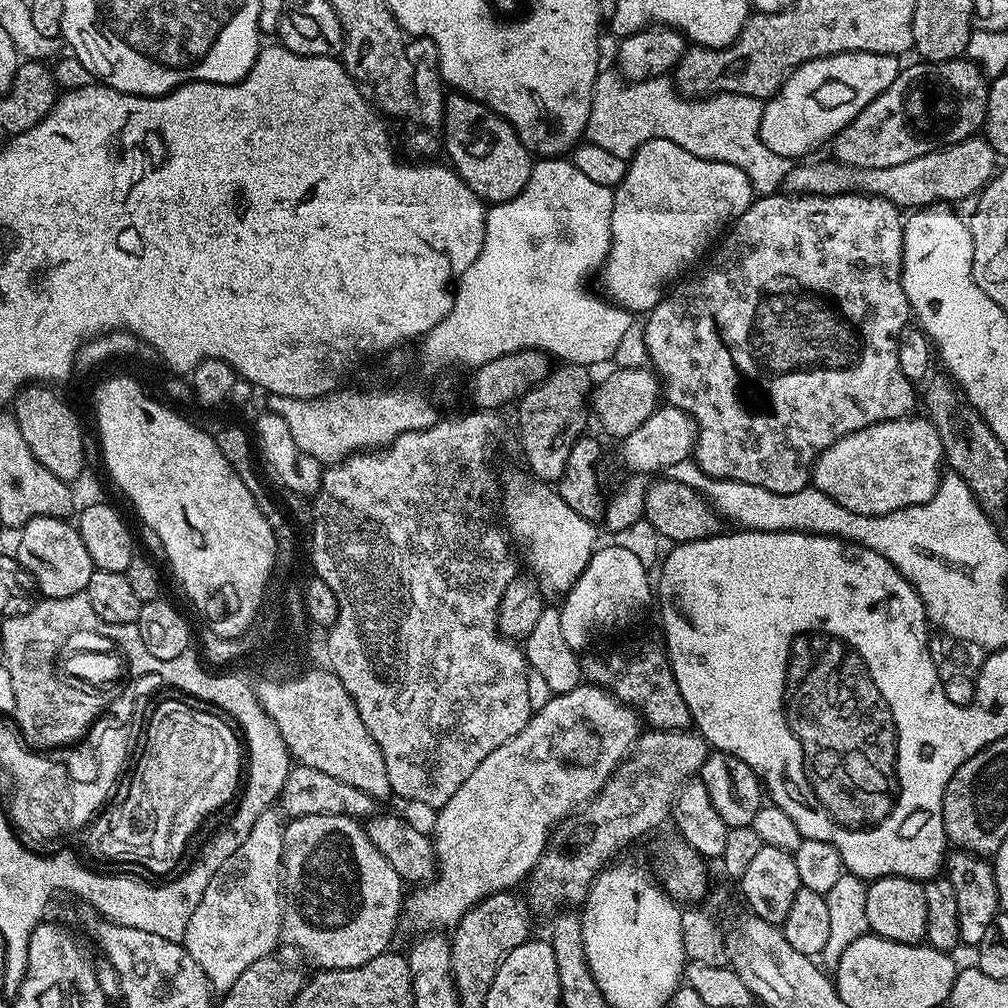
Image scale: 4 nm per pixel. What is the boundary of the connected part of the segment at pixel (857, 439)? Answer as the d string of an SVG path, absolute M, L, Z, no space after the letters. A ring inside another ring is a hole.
M916 419L887 420L881 424L866 426L854 434L846 434L846 438L834 442L834 446L827 448L816 460L812 468L811 487L822 490L822 494L834 498L838 506L863 516L885 516L894 510L930 502L940 485L946 461L940 435L931 420Z

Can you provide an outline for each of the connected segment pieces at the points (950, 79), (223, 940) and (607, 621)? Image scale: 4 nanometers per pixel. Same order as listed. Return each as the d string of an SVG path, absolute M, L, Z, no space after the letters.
M967 58L915 63L910 65L909 68L908 65L901 67L898 78L894 78L894 82L890 82L890 86L886 90L882 90L882 94L878 94L878 98L874 98L874 102L870 102L870 106L866 106L866 110L862 110L862 114L858 114L858 118L851 120L834 137L834 145L836 144L834 156L839 163L851 168L889 168L890 166L902 166L902 162L910 162L912 158L922 158L922 154L930 154L935 148L947 148L949 144L962 143L963 140L969 139L975 133L972 132L975 128L977 131L983 125L984 115L988 109L988 90L990 84L977 65Z
M269 810L258 814L258 822L250 826L250 834L246 834L246 842L218 866L218 874L210 878L210 886L206 886L206 894L202 894L202 902L194 906L194 914L190 914L190 922L186 922L186 934L182 941L184 949L202 966L202 974L206 974L208 983L217 993L223 994L234 986L234 981L242 975L246 966L254 966L263 956L271 956L282 940L282 925L286 911L286 896L282 891L284 884L284 826L285 817L279 811Z
M608 542L605 548L597 547L586 570L582 570L571 590L564 593L559 605L562 634L568 645L577 650L587 649L591 640L630 623L647 606L648 599L651 596L653 599L654 584L648 581L648 574L649 569L625 547L613 542Z

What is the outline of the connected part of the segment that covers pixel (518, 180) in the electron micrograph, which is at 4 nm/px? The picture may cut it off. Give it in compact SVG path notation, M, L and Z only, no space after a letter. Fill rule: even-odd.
M453 91L445 95L442 148L448 151L447 159L462 182L466 182L466 186L470 186L470 190L474 190L474 194L478 194L485 205L518 198L526 182L530 182L534 156L520 141L514 126L510 126L510 122L503 120L493 108L478 103L463 92Z

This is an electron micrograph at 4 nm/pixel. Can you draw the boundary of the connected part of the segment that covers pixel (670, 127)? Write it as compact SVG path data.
M601 71L592 91L592 105L588 119L587 143L602 146L610 154L630 158L646 142L666 138L674 146L682 146L698 158L726 162L738 166L750 178L757 197L779 193L786 174L794 167L786 156L774 154L760 137L760 119L764 113L761 101L718 92L703 98L689 98L676 91L676 85L667 75L651 76L649 80L626 80L619 71Z

